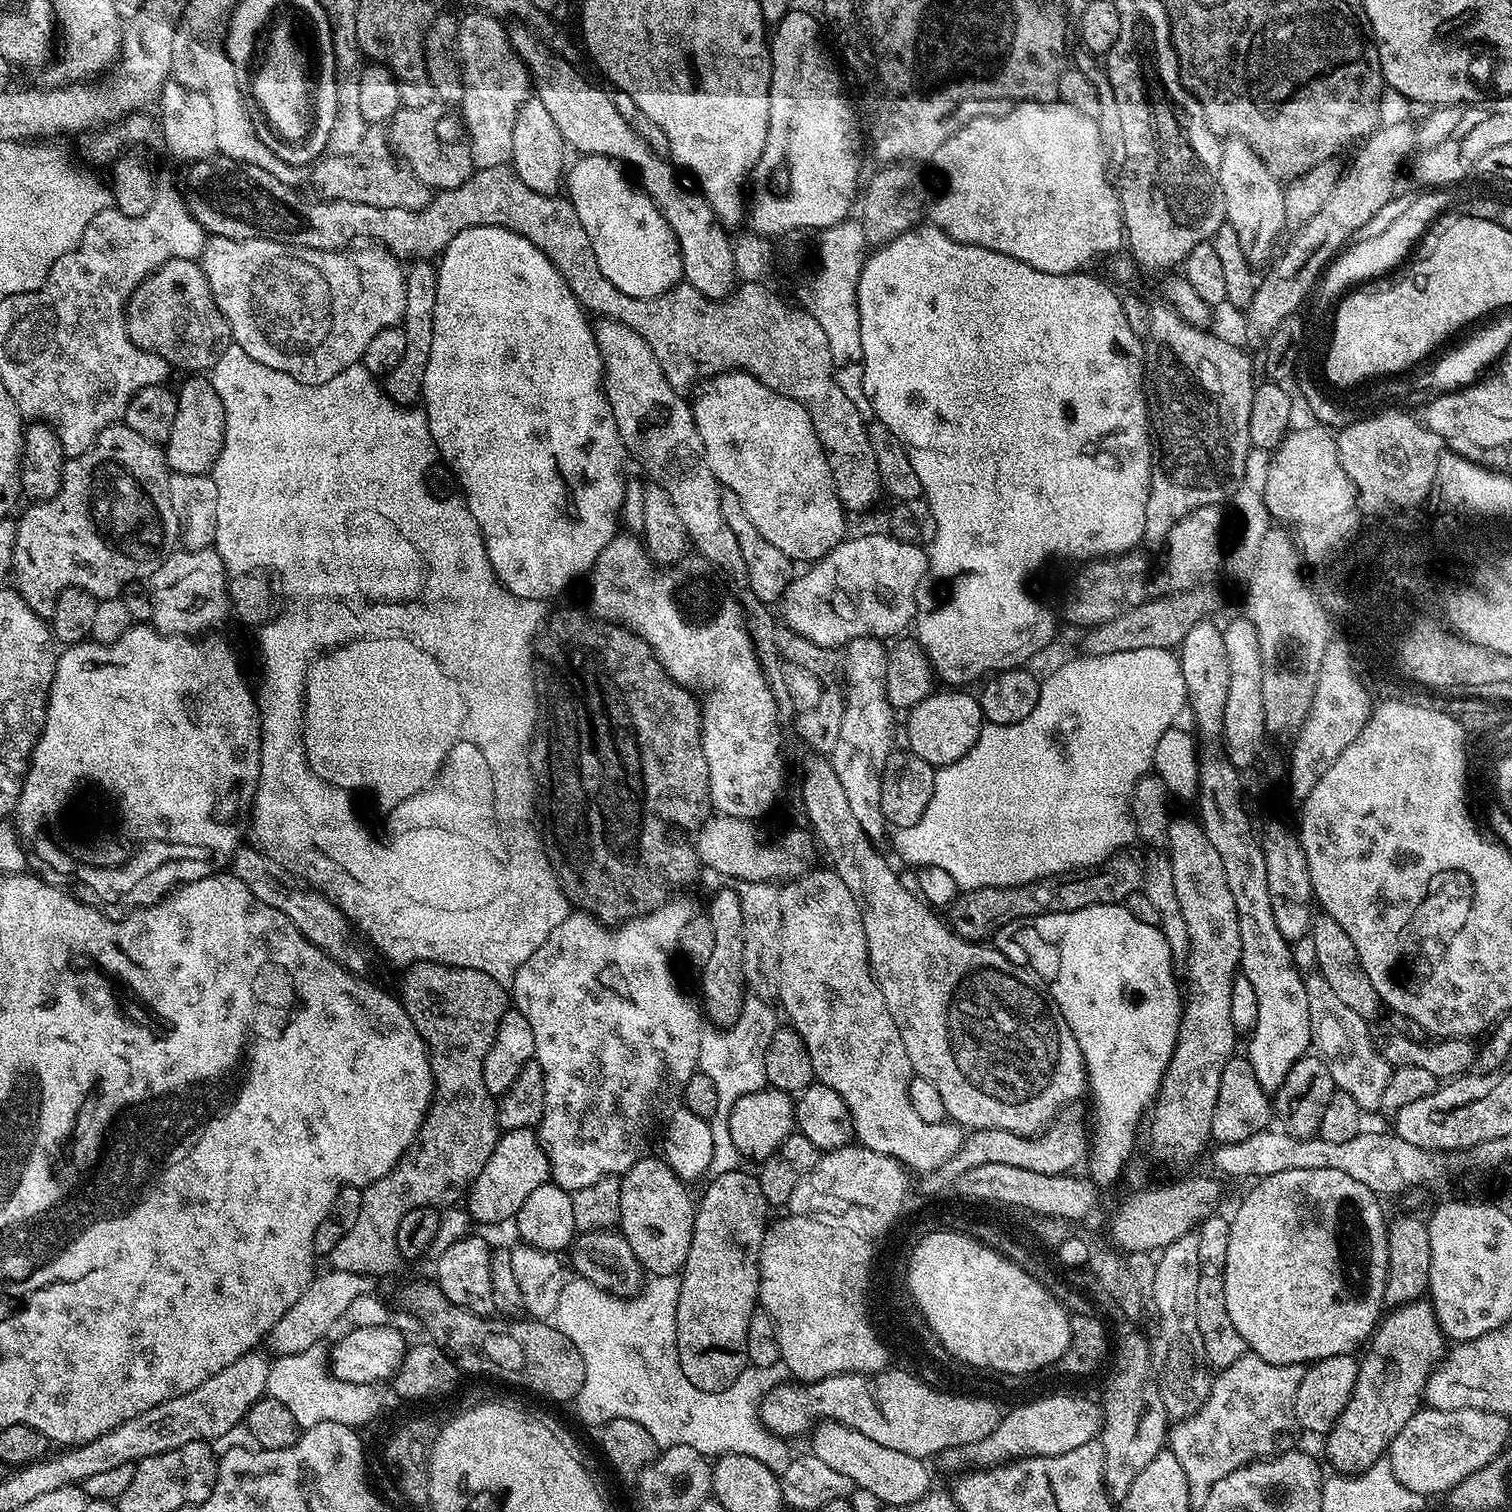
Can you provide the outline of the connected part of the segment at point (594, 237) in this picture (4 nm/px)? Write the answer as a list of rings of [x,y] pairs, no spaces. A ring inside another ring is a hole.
[[[584,154],[579,159],[567,169],[566,196],[590,238],[600,273],[627,296],[650,298],[676,287],[682,280],[680,247],[658,206],[643,188],[628,181],[629,173],[609,156]]]

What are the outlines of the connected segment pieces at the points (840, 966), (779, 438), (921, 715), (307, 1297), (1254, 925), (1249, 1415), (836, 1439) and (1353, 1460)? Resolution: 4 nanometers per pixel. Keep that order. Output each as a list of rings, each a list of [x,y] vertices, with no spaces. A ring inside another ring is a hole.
[[[817,867],[815,870],[805,873],[804,876],[787,881],[779,889],[781,904],[781,956],[778,1000],[784,1003],[784,1012],[788,1015],[787,1023],[796,1029],[797,1034],[802,1038],[802,1042],[810,1054],[813,1077],[819,1083],[830,1086],[830,1090],[834,1090],[846,1102],[846,1106],[852,1115],[852,1131],[855,1139],[863,1147],[874,1150],[878,1154],[886,1154],[890,1158],[894,1158],[911,1169],[911,1171],[913,1168],[916,1174],[932,1171],[935,1167],[942,1165],[942,1162],[950,1158],[962,1146],[966,1137],[965,1133],[952,1122],[943,1124],[922,1122],[922,1118],[918,1118],[918,1113],[914,1111],[914,1106],[910,1106],[910,1094],[908,1091],[914,1075],[912,1063],[906,1054],[906,1046],[902,1046],[902,1034],[898,1034],[898,1026],[894,1026],[894,1018],[890,1018],[890,1010],[886,1010],[886,1002],[882,998],[882,990],[872,977],[872,967],[868,964],[868,943],[866,942],[866,934],[862,926],[860,907],[858,902],[854,902],[854,894],[850,894],[850,890],[846,890],[846,882],[842,882],[842,878],[838,878],[838,874],[832,871],[831,867],[823,867]]]
[[[739,370],[718,372],[715,376],[709,376],[699,385],[699,388],[700,393],[697,394],[696,401],[694,399],[691,401],[690,407],[692,409],[692,420],[696,423],[696,429],[702,438],[704,463],[710,466],[710,470],[716,475],[717,481],[727,491],[738,494],[738,498],[744,503],[744,509],[750,518],[750,522],[754,522],[754,526],[760,531],[762,538],[766,538],[766,542],[770,542],[770,546],[778,546],[778,550],[782,550],[782,554],[786,554],[788,559],[793,562],[799,562],[799,560],[808,560],[804,562],[821,560],[831,548],[837,547],[840,541],[845,539],[846,509],[836,496],[836,487],[832,485],[830,466],[824,457],[824,448],[818,442],[818,434],[814,430],[814,422],[810,422],[810,414],[806,414],[806,406],[802,406],[796,400],[786,398],[786,394],[770,390],[770,386],[758,382],[758,378],[754,378],[749,372],[741,372]]]
[[[968,690],[933,691],[924,700],[914,705],[907,713],[908,744],[913,756],[922,758],[933,766],[958,762],[978,738],[986,721],[980,709],[979,699]]]
[[[327,1271],[321,1276],[320,1273],[313,1275],[302,1298],[298,1298],[298,1302],[294,1302],[294,1306],[290,1306],[290,1310],[286,1310],[286,1314],[282,1314],[282,1318],[278,1318],[278,1322],[266,1337],[269,1353],[276,1356],[289,1356],[310,1350],[310,1346],[319,1344],[325,1339],[323,1336],[336,1323],[344,1320],[346,1306],[350,1306],[350,1302],[354,1302],[354,1298],[373,1291],[374,1280],[371,1276],[359,1276],[357,1272]]]
[[[1256,839],[1253,844],[1216,844],[1214,850],[1218,850],[1218,858],[1222,858],[1222,870],[1226,870],[1226,886],[1230,886],[1230,894],[1234,894],[1234,906],[1238,910],[1238,930],[1242,938],[1240,972],[1250,978],[1250,986],[1254,986],[1254,994],[1258,994],[1258,1022],[1247,1037],[1246,1059],[1250,1066],[1254,1066],[1254,1078],[1258,1078],[1262,1090],[1275,1094],[1282,1086],[1286,1074],[1290,1074],[1290,1066],[1294,1066],[1294,1062],[1298,1062],[1313,1047],[1305,977],[1300,976],[1292,961],[1292,952],[1288,949],[1291,948],[1289,940],[1282,938],[1274,923],[1274,906],[1270,906],[1270,886],[1266,882],[1266,858],[1261,841]]]
[[[1251,1354],[1239,1356],[1235,1362],[1215,1373],[1204,1404],[1192,1416],[1177,1419],[1171,1425],[1166,1444],[1178,1462],[1182,1462],[1182,1470],[1188,1468],[1185,1474],[1193,1505],[1203,1503],[1214,1482],[1226,1478],[1226,1474],[1238,1470],[1243,1464],[1287,1452],[1293,1447],[1292,1431],[1298,1428],[1294,1415],[1296,1395],[1304,1370],[1303,1364],[1271,1364]]]
[[[837,1420],[819,1421],[811,1429],[811,1436],[811,1455],[822,1458],[830,1470],[846,1474],[846,1478],[850,1478],[855,1487],[870,1490],[881,1505],[910,1504],[930,1490],[928,1468],[924,1465],[927,1463],[921,1457],[902,1454],[902,1450],[890,1450],[890,1446],[882,1446],[874,1442],[874,1438],[866,1438],[866,1434]]]
[[[1431,1299],[1411,1300],[1408,1304],[1393,1307],[1389,1312],[1392,1313],[1389,1316],[1387,1313],[1381,1319],[1376,1325],[1376,1331],[1367,1341],[1363,1349],[1364,1356],[1359,1357],[1360,1369],[1358,1370],[1358,1382],[1354,1382],[1354,1394],[1350,1394],[1350,1402],[1346,1402],[1346,1410],[1342,1410],[1332,1431],[1326,1436],[1328,1460],[1336,1467],[1333,1469],[1340,1474],[1364,1472],[1372,1464],[1381,1463],[1382,1457],[1387,1453],[1398,1430],[1402,1430],[1402,1426],[1406,1424],[1412,1413],[1417,1411],[1428,1375],[1436,1369],[1436,1365],[1446,1355],[1446,1347],[1444,1348],[1446,1337],[1440,1329],[1436,1311],[1432,1309]]]

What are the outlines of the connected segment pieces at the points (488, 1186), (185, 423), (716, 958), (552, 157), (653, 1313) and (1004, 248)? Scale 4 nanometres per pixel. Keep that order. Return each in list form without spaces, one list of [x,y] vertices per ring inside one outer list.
[[[523,1128],[513,1132],[504,1132],[497,1139],[482,1174],[474,1178],[466,1193],[466,1211],[473,1221],[480,1224],[500,1224],[503,1220],[511,1221],[516,1212],[538,1190],[538,1186],[549,1183],[548,1159],[540,1144],[539,1135],[533,1129]]]
[[[192,374],[181,388],[176,401],[178,414],[174,414],[174,430],[170,430],[168,443],[163,445],[164,459],[172,472],[178,474],[208,474],[216,467],[220,451],[224,449],[224,407],[218,390],[211,379]]]
[[[731,886],[731,888],[724,888],[721,890],[721,892],[714,893],[712,896],[712,905],[710,905],[709,908],[706,908],[706,914],[710,918],[710,926],[714,926],[714,947],[710,954],[710,958],[706,962],[706,966],[704,967],[703,972],[699,973],[698,976],[698,980],[700,980],[700,988],[702,991],[704,991],[705,1009],[703,1008],[703,1011],[706,1013],[706,1016],[707,1016],[706,1011],[708,1011],[709,1018],[712,1019],[714,1023],[720,1024],[716,1026],[719,1026],[721,1029],[725,1029],[725,1028],[729,1028],[729,1026],[731,1026],[735,1022],[740,1012],[743,1012],[743,1002],[745,1000],[745,995],[746,995],[746,985],[742,972],[742,948],[743,948],[742,907],[739,906],[739,894],[737,892],[737,889]]]
[[[535,98],[527,100],[520,108],[515,109],[516,121],[510,124],[512,130],[512,155],[510,167],[534,190],[543,196],[555,196],[562,188],[562,173],[565,171],[564,152],[566,145],[562,134],[558,134],[558,126],[554,126],[554,118],[546,114],[546,106]]]
[[[652,1276],[645,1283],[639,1296],[614,1296],[603,1292],[588,1280],[569,1279],[562,1286],[562,1295],[558,1297],[558,1306],[554,1323],[578,1350],[584,1363],[584,1381],[576,1395],[576,1412],[588,1424],[602,1426],[614,1418],[630,1418],[638,1422],[654,1438],[654,1442],[666,1449],[675,1444],[694,1446],[694,1450],[703,1452],[709,1458],[719,1457],[725,1452],[746,1454],[758,1458],[768,1469],[777,1474],[790,1466],[793,1453],[783,1439],[773,1436],[760,1422],[758,1409],[767,1392],[777,1384],[785,1383],[790,1373],[784,1363],[769,1368],[745,1368],[743,1374],[724,1392],[703,1392],[698,1390],[682,1374],[676,1349],[676,1307],[680,1293],[680,1276]]]
[[[1021,100],[1000,116],[979,116],[969,124],[963,124],[949,140],[942,142],[940,149],[936,151],[934,165],[936,164],[937,170],[944,175],[948,189],[937,198],[936,205],[933,206],[931,223],[941,228],[949,238],[956,240],[959,244],[973,244],[982,246],[986,250],[994,250],[998,254],[1006,254],[1046,274],[1054,274],[1058,277],[1066,275],[1067,272],[1080,272],[1087,269],[1084,267],[1091,260],[1096,260],[1099,256],[1111,257],[1119,253],[1126,240],[1124,216],[1120,213],[1120,197],[1117,195],[1113,181],[1108,181],[1108,172],[1104,169],[1104,147],[1106,144],[1100,135],[1099,123],[1086,118],[1086,114],[1078,114],[1074,106],[1066,106],[1059,102],[1039,104],[1033,100]]]

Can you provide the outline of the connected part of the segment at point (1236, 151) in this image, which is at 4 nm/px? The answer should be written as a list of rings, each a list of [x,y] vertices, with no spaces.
[[[1228,138],[1223,141],[1221,150],[1220,182],[1225,196],[1226,222],[1238,230],[1238,243],[1242,246],[1246,262],[1253,266],[1265,265],[1286,210],[1281,181],[1273,176],[1246,141]]]

